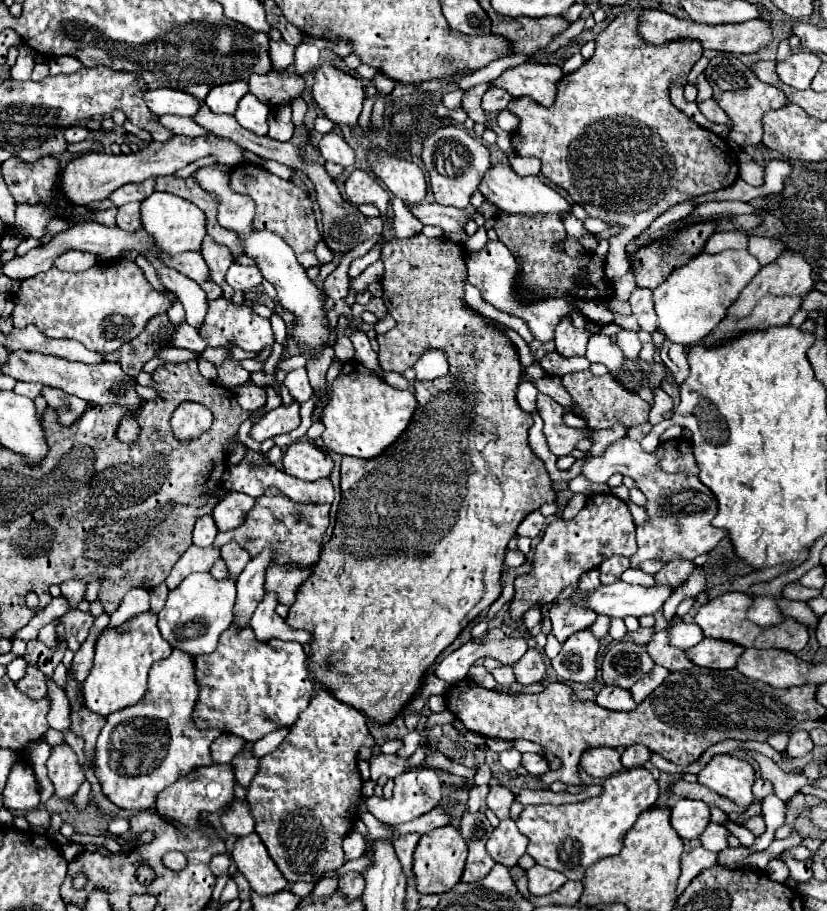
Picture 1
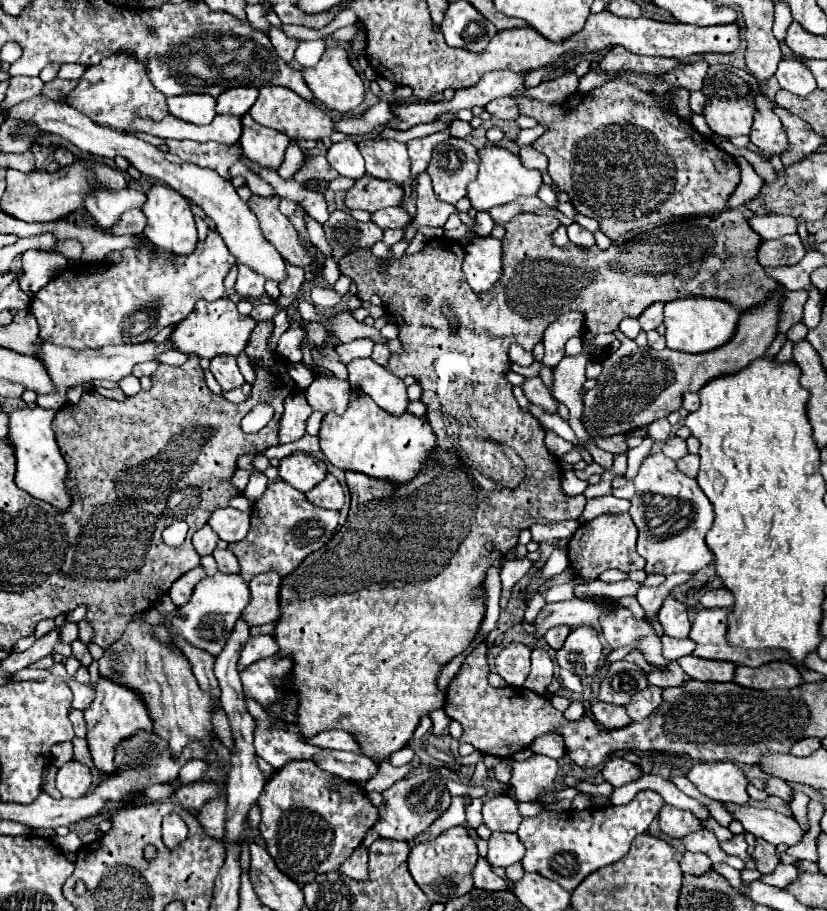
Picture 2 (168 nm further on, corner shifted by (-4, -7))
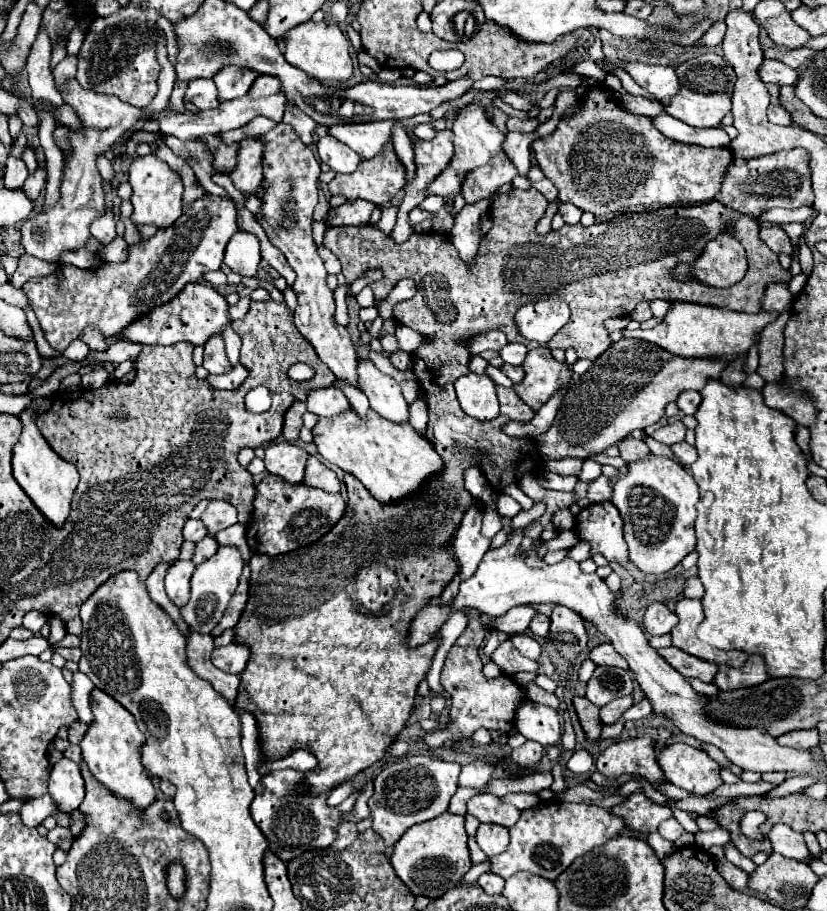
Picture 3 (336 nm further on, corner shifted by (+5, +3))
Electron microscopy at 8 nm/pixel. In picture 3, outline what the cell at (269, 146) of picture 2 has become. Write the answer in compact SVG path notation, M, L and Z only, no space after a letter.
M247 137L239 141L239 163L237 169L229 175L233 185L245 193L245 195L255 195L257 187L263 179L261 175L261 155L263 155L263 143L255 141L253 137Z

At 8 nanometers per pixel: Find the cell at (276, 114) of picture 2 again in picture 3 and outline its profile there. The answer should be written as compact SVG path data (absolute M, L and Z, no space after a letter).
M259 77L253 87L249 89L249 95L251 97L269 97L269 95L275 95L281 91L281 81L277 77Z

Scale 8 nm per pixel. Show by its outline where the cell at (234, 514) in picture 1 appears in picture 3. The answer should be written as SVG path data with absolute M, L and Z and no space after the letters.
M209 501L209 507L201 515L201 521L205 523L209 535L215 535L237 523L237 509L227 501Z

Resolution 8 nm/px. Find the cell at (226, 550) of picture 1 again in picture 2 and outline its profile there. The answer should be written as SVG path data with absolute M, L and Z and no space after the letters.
M216 549L212 555L214 555L214 559L218 563L218 569L222 573L240 573L240 563L238 563L238 559L236 559L236 555L232 551Z

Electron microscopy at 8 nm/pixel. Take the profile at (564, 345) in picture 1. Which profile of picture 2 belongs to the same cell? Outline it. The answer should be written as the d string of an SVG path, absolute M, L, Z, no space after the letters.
M596 335L590 341L582 341L582 353L580 355L566 355L556 367L554 367L554 383L552 383L552 395L564 403L570 409L570 427L576 433L576 437L582 443L590 443L588 433L584 431L584 425L580 423L582 415L582 399L580 399L580 389L582 383L586 381L584 367L592 359L596 349L602 349L614 341L614 335Z

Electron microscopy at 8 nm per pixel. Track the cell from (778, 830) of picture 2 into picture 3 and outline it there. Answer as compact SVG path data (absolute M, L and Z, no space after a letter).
M777 823L771 829L769 839L771 839L773 847L775 847L775 853L781 853L783 857L789 857L789 859L795 859L795 861L811 863L811 853L809 853L809 849L805 845L803 835L795 833L789 825Z

